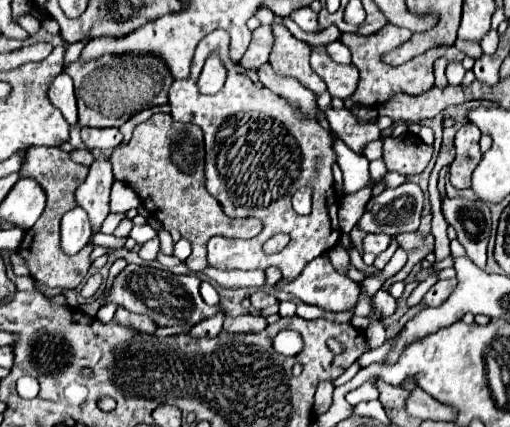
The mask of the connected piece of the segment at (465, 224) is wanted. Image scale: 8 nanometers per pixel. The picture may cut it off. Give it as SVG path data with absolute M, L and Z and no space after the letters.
M446 198L442 212L448 224L454 226L458 242L466 248L466 256L478 266L486 266L486 246L490 238L490 208L480 200Z

